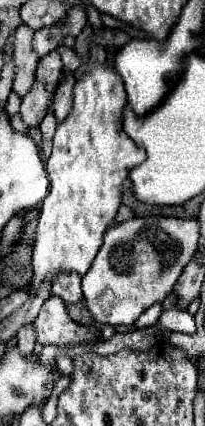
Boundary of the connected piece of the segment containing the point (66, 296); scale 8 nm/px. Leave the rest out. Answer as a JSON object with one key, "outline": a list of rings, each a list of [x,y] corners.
{"outline":[[[74,272],[58,274],[56,280],[52,282],[52,294],[60,296],[64,302],[78,302],[82,298],[80,276]]]}

